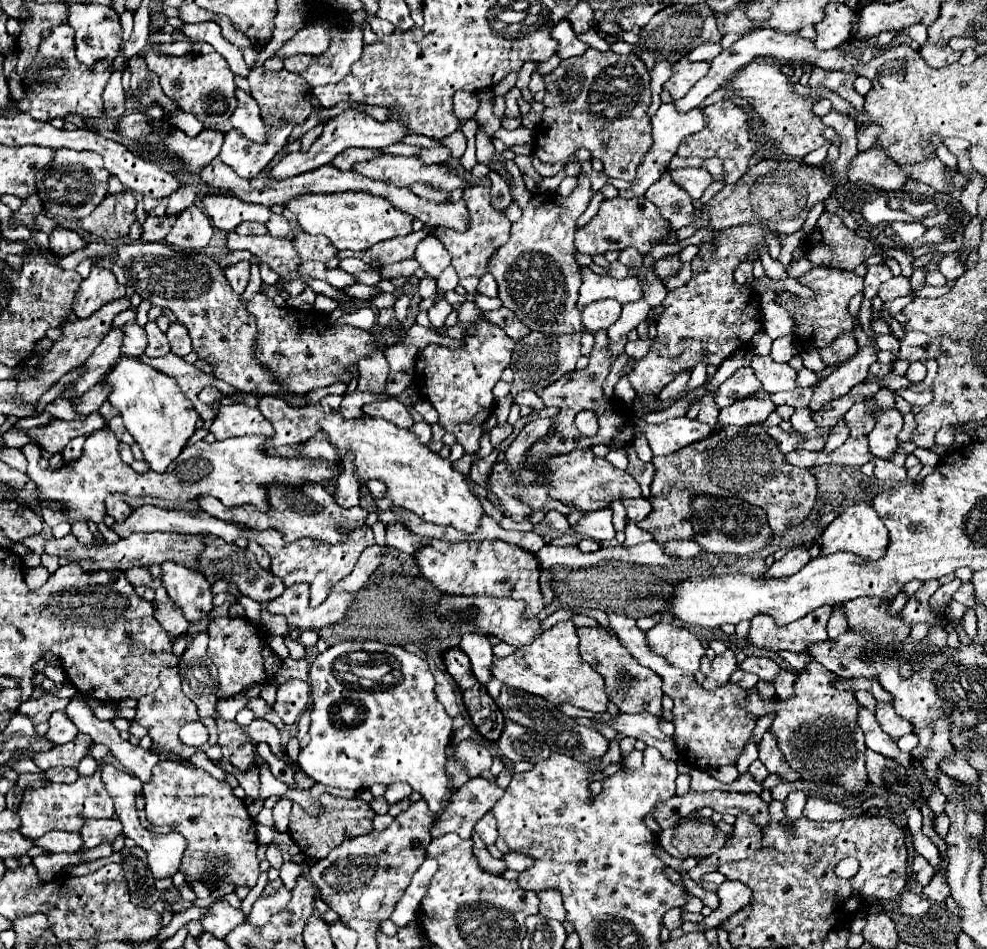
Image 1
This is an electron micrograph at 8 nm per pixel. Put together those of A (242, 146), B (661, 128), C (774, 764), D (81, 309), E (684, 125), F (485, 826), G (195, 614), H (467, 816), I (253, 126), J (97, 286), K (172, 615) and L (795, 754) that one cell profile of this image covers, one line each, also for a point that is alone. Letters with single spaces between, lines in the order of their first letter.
A
B E
C
D J
F
G
H
I
K
L

